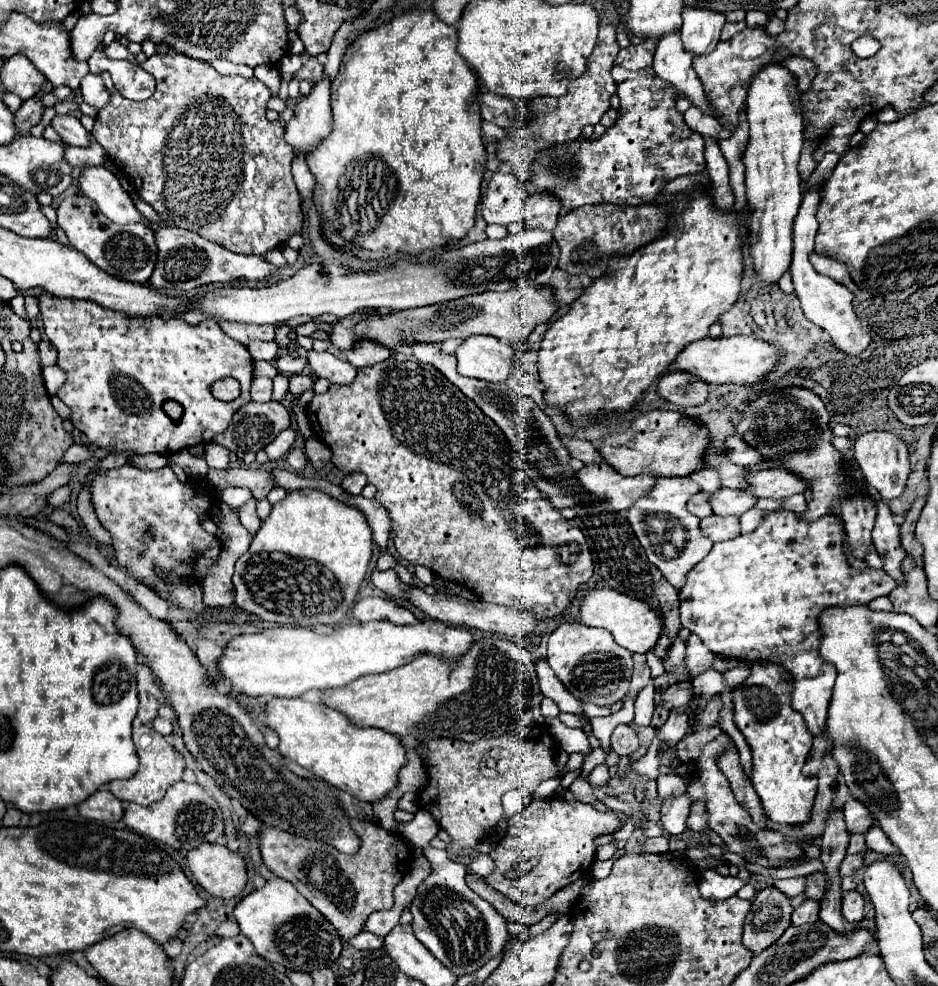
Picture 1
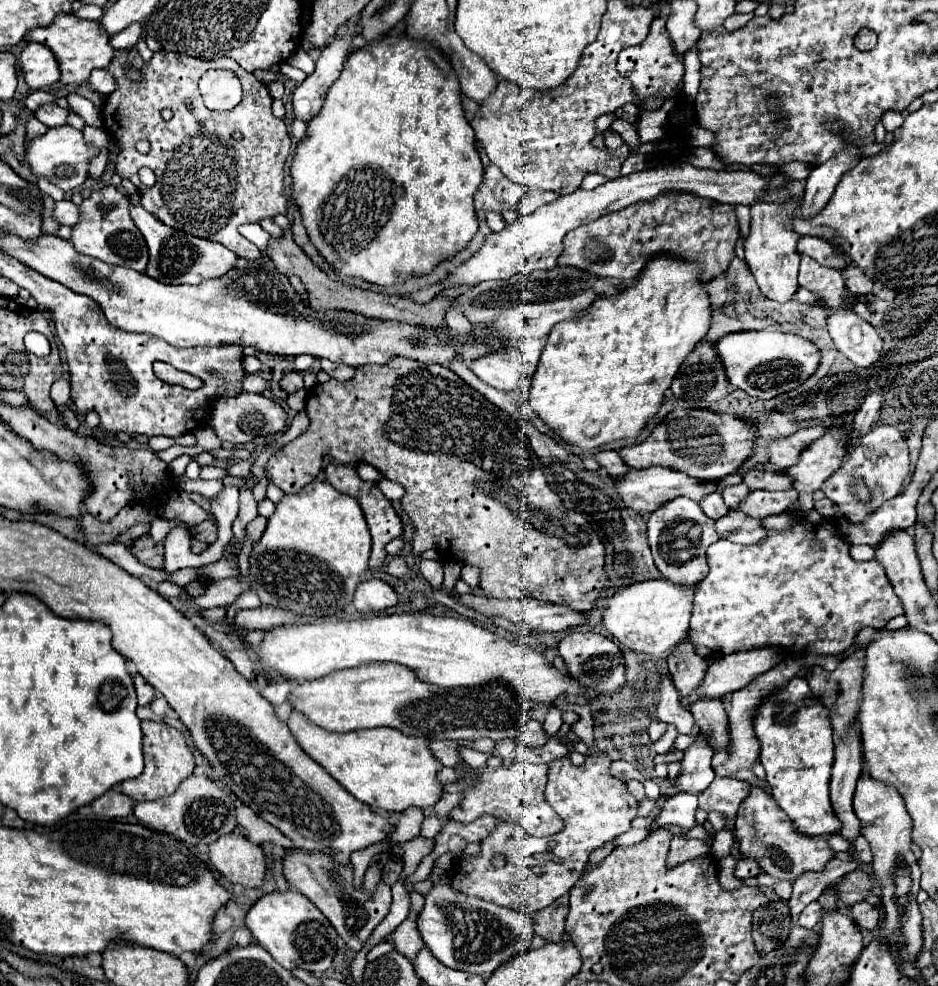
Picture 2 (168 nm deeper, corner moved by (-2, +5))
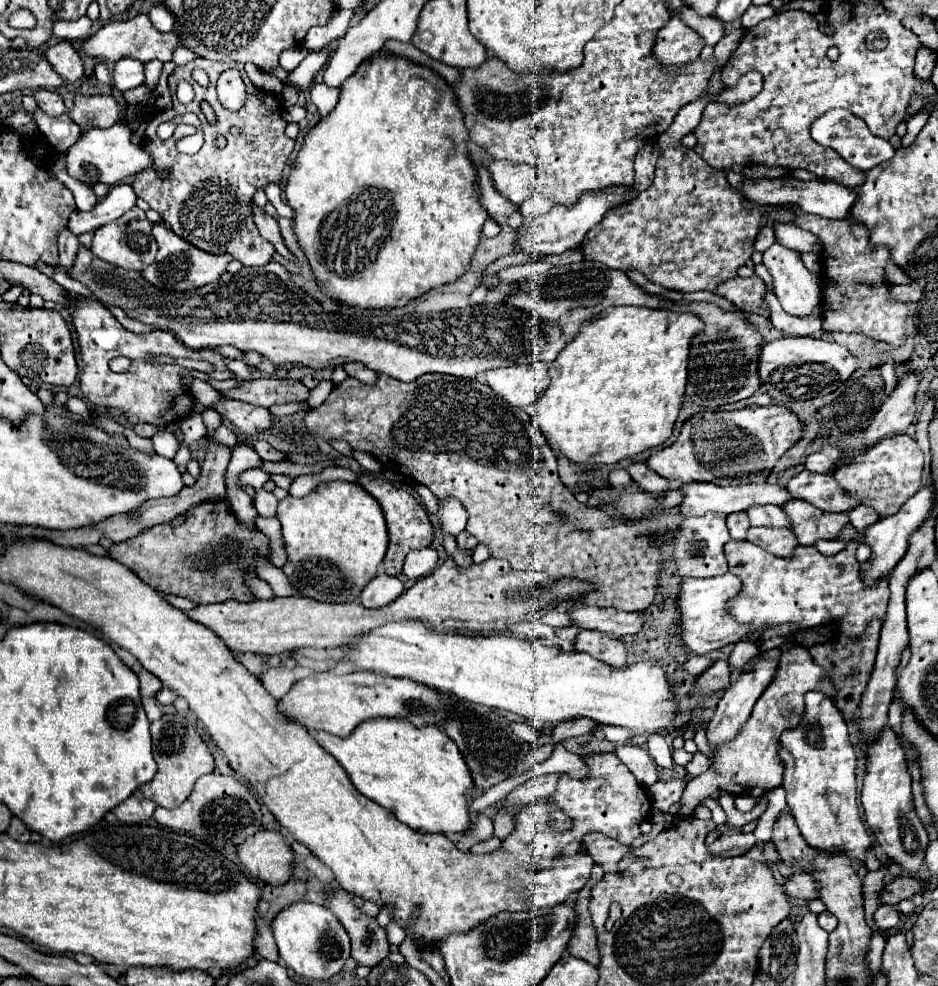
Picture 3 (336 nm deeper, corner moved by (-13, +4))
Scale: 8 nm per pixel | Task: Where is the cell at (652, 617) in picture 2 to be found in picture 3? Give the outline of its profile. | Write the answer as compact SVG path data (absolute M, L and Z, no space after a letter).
M731 572L717 578L685 578L679 592L677 610L681 616L681 640L693 654L709 654L723 648L725 644L735 644L741 638L747 638L753 628L737 624L729 616L729 600L741 592L741 578Z

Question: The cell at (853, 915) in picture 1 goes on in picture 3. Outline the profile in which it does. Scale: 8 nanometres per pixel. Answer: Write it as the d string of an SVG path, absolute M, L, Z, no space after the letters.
M883 904L883 906L879 906L879 910L875 912L875 922L877 922L877 926L881 928L881 930L891 930L891 928L895 928L897 924L899 924L899 910L895 908L895 906L887 906L887 904Z

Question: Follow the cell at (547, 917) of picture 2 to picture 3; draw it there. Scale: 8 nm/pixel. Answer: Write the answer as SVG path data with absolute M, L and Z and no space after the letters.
M579 896L579 900L575 902L575 910L577 910L577 928L573 930L573 936L569 940L567 952L575 958L583 958L585 962L599 966L599 950L597 950L597 930L593 928L589 910L589 896Z

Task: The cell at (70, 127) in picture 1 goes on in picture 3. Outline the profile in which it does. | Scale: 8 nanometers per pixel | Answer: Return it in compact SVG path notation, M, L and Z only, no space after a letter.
M35 88L33 90L33 98L37 98L37 104L43 112L47 112L49 116L61 116L67 112L63 98L57 92L45 90L45 88Z

